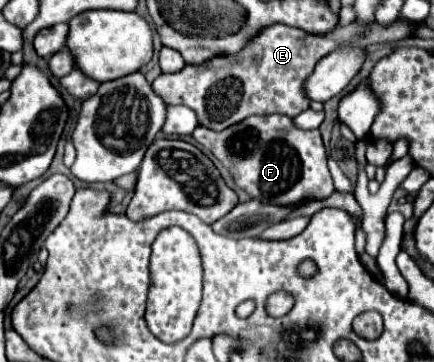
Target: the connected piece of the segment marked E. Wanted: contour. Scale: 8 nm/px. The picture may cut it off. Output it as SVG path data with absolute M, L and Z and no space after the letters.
M400 17L386 27L378 23L374 23L372 27L350 23L318 37L296 27L274 23L260 31L260 35L256 35L240 51L240 55L218 55L202 65L184 65L178 73L162 73L154 79L152 89L168 105L190 107L198 115L200 125L216 131L222 131L250 115L282 113L286 117L296 117L310 107L304 83L306 77L310 77L310 73L314 71L314 65L320 61L320 57L328 55L340 45L368 47L374 43L406 39L412 35L412 27L412 21Z

